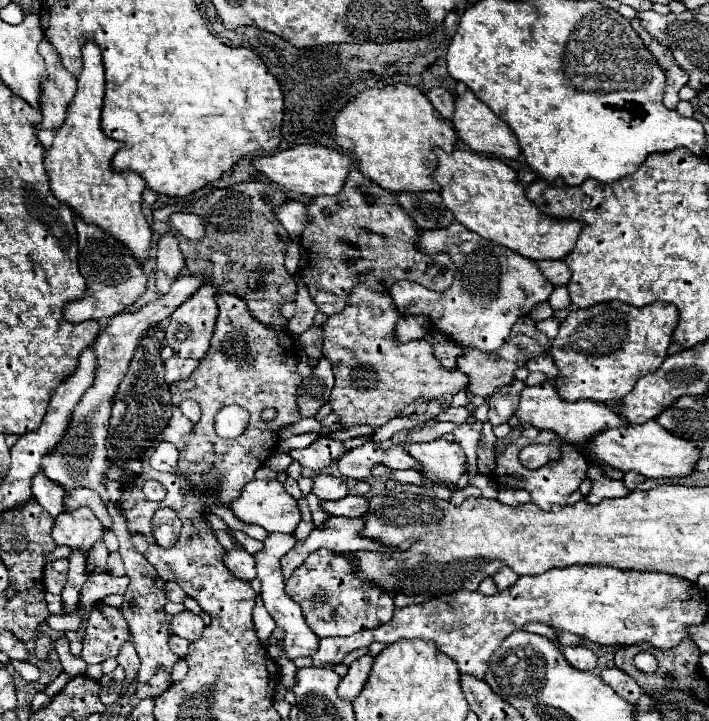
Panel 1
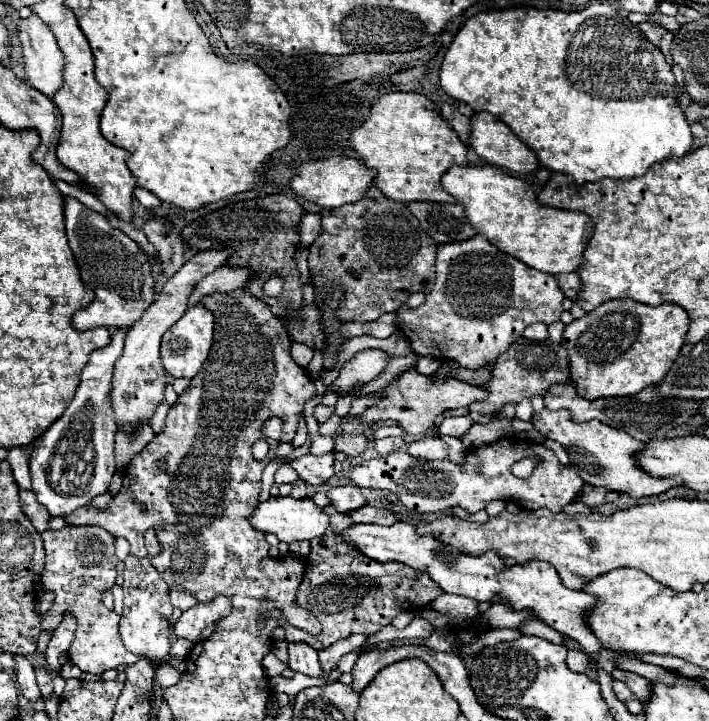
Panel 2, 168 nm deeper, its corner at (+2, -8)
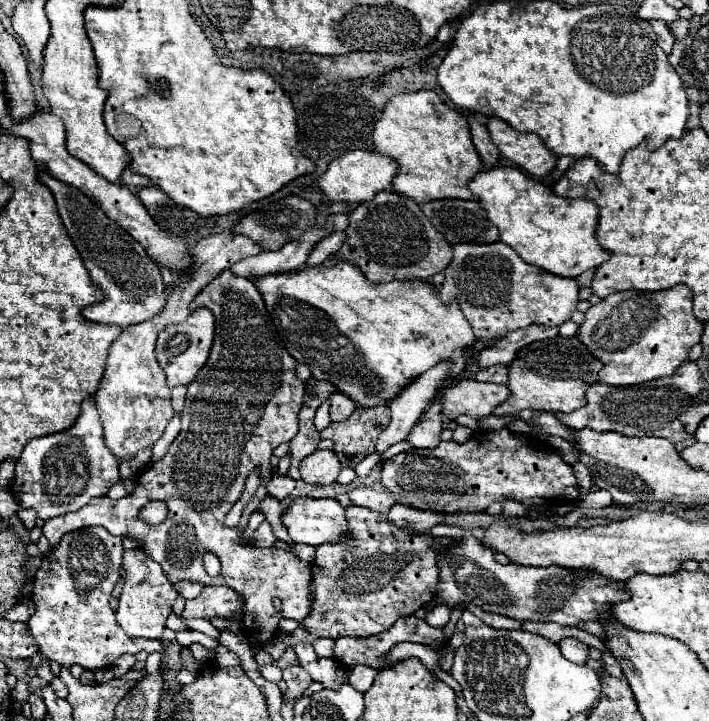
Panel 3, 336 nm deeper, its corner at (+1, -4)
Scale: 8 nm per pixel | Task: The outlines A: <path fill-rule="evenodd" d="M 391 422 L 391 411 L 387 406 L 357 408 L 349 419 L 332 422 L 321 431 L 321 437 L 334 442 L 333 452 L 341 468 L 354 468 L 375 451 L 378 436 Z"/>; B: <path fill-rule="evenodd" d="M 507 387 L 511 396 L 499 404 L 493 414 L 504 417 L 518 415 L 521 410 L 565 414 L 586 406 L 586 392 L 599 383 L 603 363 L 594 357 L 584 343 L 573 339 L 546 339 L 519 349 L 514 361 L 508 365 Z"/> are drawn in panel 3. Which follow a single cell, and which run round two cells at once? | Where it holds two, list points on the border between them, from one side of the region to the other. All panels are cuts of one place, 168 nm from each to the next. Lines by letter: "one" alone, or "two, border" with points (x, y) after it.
A: one
B: one

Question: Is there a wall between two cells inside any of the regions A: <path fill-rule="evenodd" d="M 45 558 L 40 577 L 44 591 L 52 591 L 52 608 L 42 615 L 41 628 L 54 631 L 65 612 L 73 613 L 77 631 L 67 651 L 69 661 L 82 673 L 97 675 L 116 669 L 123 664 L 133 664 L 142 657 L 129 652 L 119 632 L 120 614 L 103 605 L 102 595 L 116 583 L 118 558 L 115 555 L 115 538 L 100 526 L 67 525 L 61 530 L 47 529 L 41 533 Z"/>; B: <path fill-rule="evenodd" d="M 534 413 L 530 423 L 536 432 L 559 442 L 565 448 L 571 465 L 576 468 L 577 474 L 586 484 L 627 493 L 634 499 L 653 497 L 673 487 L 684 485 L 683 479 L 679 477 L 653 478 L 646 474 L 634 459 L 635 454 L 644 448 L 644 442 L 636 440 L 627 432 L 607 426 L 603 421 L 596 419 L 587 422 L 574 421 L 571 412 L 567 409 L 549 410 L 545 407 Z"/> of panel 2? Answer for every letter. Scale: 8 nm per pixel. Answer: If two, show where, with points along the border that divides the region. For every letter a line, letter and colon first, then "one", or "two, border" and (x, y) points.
A: one
B: one

